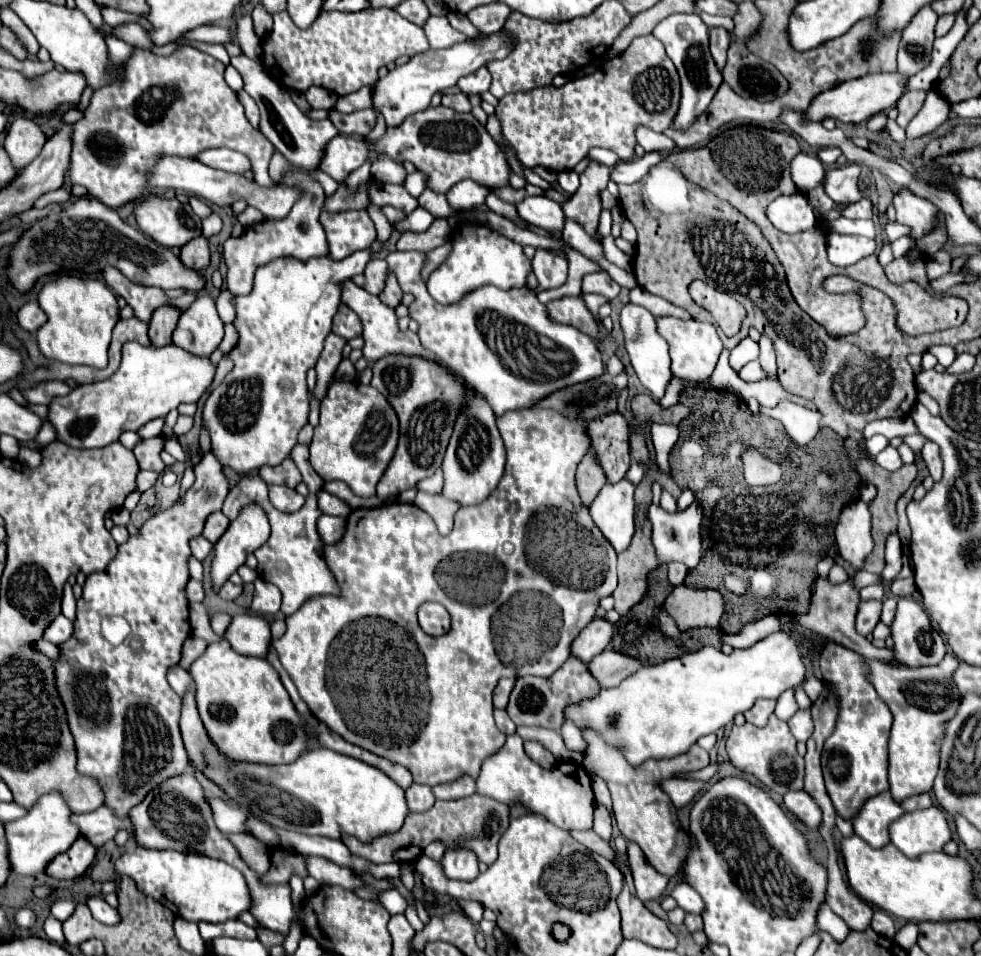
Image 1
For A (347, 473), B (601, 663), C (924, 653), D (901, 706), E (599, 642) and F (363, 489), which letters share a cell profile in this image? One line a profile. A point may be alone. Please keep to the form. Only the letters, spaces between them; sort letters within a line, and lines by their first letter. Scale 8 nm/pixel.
A F
B
C
D
E

